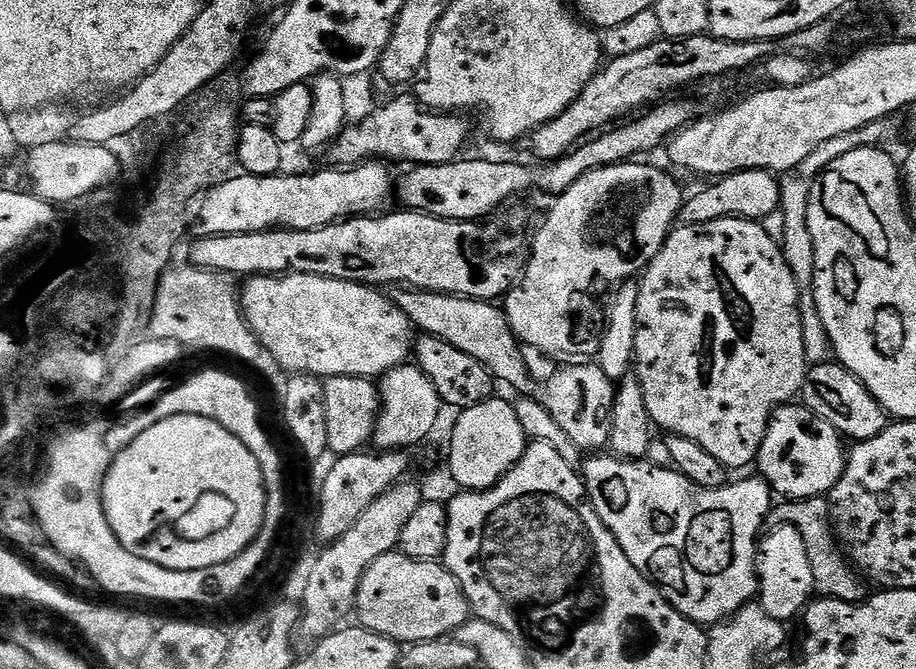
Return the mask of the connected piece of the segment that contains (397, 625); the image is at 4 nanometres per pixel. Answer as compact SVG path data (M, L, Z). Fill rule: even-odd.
M397 550L378 557L368 567L356 595L354 616L360 619L359 627L411 646L439 636L451 637L470 619L470 609L462 586L443 563L418 562Z

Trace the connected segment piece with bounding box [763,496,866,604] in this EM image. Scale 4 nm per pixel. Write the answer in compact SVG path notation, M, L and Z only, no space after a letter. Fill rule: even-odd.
M815 496L809 500L788 500L777 503L764 519L763 531L772 532L783 524L794 526L798 534L802 534L802 542L806 542L806 554L810 554L810 566L814 570L816 592L821 597L841 600L847 604L858 604L865 599L865 577L857 571L840 541L836 539L832 527L832 515L828 512L828 501L825 497Z

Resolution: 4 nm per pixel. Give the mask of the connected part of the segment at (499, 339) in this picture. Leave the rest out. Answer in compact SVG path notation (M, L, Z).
M407 286L397 292L400 293L394 296L395 307L406 314L413 329L442 338L442 342L450 342L450 346L462 350L462 354L478 358L478 362L482 362L482 366L486 366L486 370L490 370L499 383L501 380L517 388L520 396L528 396L546 406L546 410L554 414L554 422L566 430L570 442L574 442L581 453L596 454L609 447L617 385L600 369L599 363L572 362L569 368L560 368L550 373L545 380L539 380L532 376L525 345L514 335L507 316L495 303L470 300L466 296L448 296L444 292L424 292L420 288Z

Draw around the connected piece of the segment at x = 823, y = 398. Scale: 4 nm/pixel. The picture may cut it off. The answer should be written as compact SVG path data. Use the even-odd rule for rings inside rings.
M839 362L813 364L809 367L808 375L804 378L802 404L818 418L830 422L830 426L834 426L841 437L852 442L874 438L882 434L882 430L890 423L888 413L872 397L870 390L866 390L866 386L862 386L862 382Z

